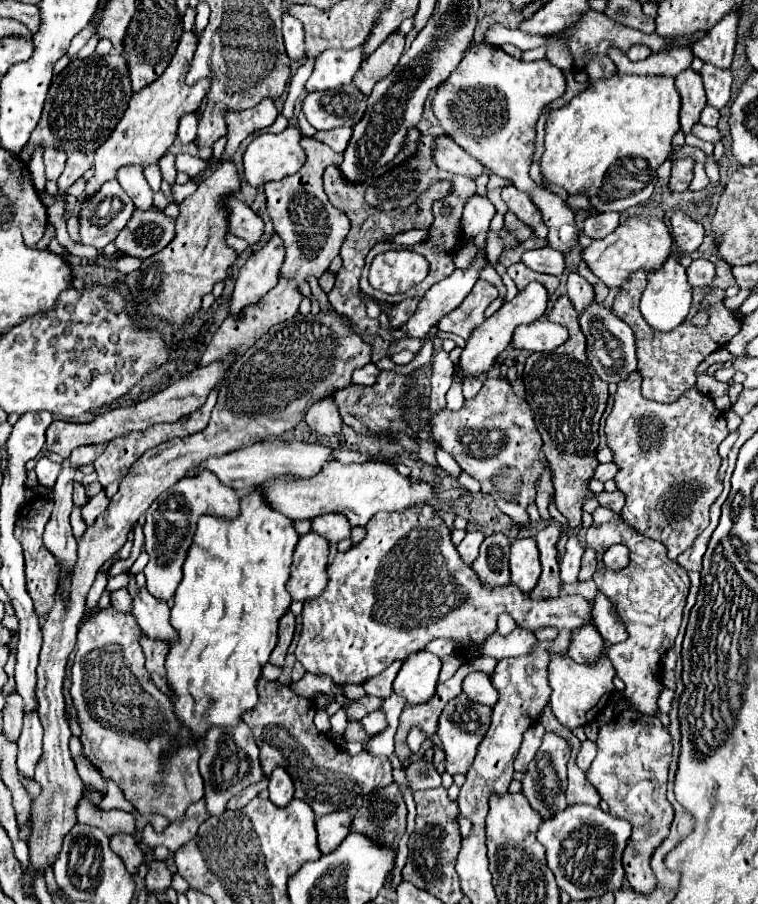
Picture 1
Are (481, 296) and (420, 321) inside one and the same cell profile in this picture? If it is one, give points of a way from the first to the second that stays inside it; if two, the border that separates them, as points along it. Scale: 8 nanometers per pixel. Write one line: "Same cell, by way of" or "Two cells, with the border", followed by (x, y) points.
Two cells, with the border (438, 325), (443, 316), (449, 314), (451, 310), (455, 310), (463, 302), (469, 295), (469, 292), (472, 292), (477, 280), (480, 279)

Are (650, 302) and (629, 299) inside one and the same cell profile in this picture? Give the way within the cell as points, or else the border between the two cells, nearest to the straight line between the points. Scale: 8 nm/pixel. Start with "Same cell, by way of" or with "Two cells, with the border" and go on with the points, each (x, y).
Two cells, with the border (647, 274), (646, 287), (644, 287), (644, 292), (640, 299), (640, 311), (647, 324), (655, 330)

